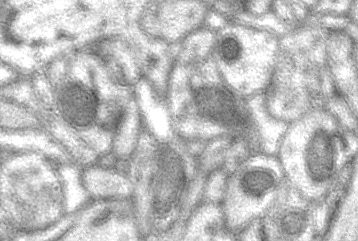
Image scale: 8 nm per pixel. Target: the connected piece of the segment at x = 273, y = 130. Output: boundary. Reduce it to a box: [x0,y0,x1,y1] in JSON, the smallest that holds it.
[240,92,290,157]

